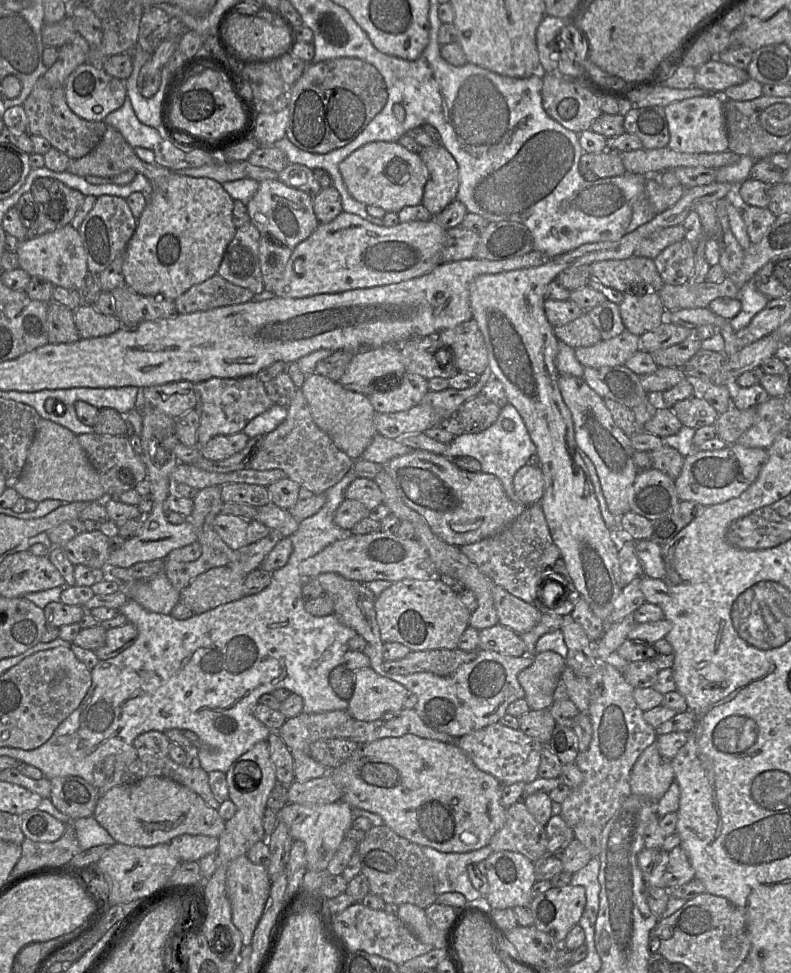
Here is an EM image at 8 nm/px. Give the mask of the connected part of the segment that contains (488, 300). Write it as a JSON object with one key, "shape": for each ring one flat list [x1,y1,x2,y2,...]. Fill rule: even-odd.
{"shape":[[714,182,709,185,686,188,686,191,684,192,683,196,673,206,671,206,667,210,663,211,662,213,657,214,651,221,641,225,634,231,624,235,619,240,584,244,584,245,581,245,580,247,576,248,575,250,572,250,570,252,567,252,567,253,559,255,559,256,556,256,554,258,550,258,544,264,542,264,538,267,512,270,512,271,502,272,502,273,498,273,498,274,483,274,483,275,478,276,470,284,470,305,471,305,471,310,472,310,472,319,474,319,476,321,476,323,479,327,479,330,481,331,484,341,485,341,485,345,486,345,487,353,488,353,488,372,490,373,490,375,493,378,496,378,503,384,508,403,513,405,519,412,520,416,522,417,522,419,525,423,525,426,528,430,531,440,533,441,533,443,536,446,536,453,539,457,539,466,542,470,542,474,544,477,544,493,540,500,540,505,543,509,552,540,560,550,560,557,565,562,565,565,566,565,569,575,571,577,572,583,573,583,575,589,579,592,580,598,584,599,587,602,587,604,589,605,592,612,597,617,599,617,603,622,605,622,605,630,607,629,607,626,611,625,609,623,609,616,611,615,613,610,616,608,620,595,622,593,622,588,624,587,624,586,622,586,621,570,620,570,619,559,618,559,619,542,616,541,613,533,607,528,607,526,603,520,603,517,601,515,599,502,595,495,590,475,587,472,586,466,582,460,581,450,578,448,577,443,575,441,574,424,573,424,571,412,568,409,568,407,566,406,566,404,564,403,560,390,558,388,558,377,560,374,558,373,558,370,557,370,556,358,558,355,559,340,557,339,557,337,554,334,554,327,549,323,549,321,546,317,546,314,545,314,545,310,544,310,545,289,550,282,555,280,556,276,561,271,563,271,567,268,574,267,574,266,581,266,581,265,589,266,594,262,600,262,600,261,604,261,604,260,622,260,622,259,630,258,633,255,636,255,636,249,644,238,648,237,653,232,660,230,662,228,682,224,684,219,686,218,687,214,693,209,693,207,696,204,698,204,700,202,710,202,710,203,715,204,718,200,730,198,732,196,732,194,735,192,737,185,738,184,732,184,732,183,728,183,728,182]]}

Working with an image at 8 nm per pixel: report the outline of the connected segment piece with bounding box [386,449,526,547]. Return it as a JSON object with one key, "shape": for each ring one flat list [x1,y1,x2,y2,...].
{"shape":[[414,449,394,457,386,470,403,502,426,520,436,536,457,547,499,533,526,508,507,497,495,475,462,470,450,458,429,451]]}

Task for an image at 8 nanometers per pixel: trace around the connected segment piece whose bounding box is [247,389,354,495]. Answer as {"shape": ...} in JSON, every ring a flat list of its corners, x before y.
{"shape":[[301,389,295,391,287,411,285,420,264,435,264,440,247,468,259,471,282,470,287,478,298,483,300,487,314,495,324,494,348,473,354,460,339,450,332,439,315,424]]}

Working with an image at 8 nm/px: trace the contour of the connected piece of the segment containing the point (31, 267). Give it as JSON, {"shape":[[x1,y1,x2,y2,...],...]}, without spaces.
{"shape":[[71,224,33,239,21,240,16,254,21,269,31,277,40,277,55,287,78,290,81,293,85,277,88,274,87,257,79,231]]}

